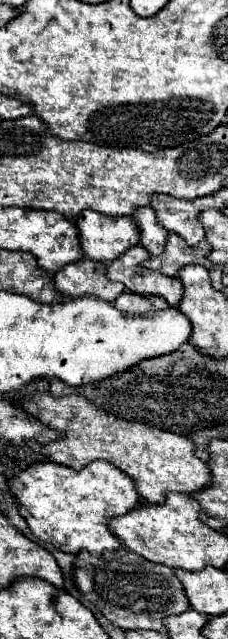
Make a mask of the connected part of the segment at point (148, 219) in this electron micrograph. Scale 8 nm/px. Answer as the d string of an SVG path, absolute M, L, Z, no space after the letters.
M144 206L144 208L136 208L130 216L140 230L140 246L146 248L150 256L162 254L168 232L162 226L158 226L154 218L154 210L150 206Z

